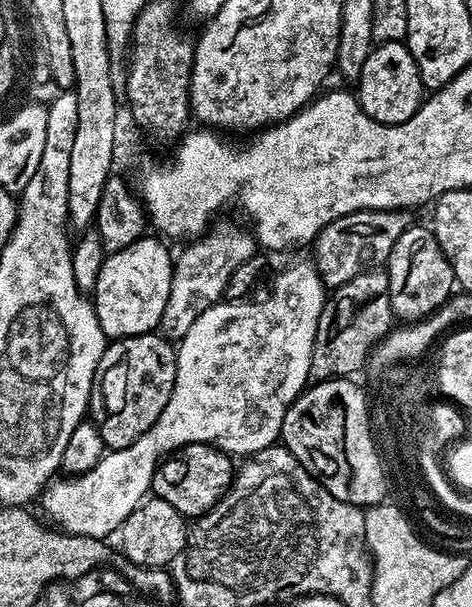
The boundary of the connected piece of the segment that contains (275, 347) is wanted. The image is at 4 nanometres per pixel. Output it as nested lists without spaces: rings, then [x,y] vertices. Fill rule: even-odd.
[[[307,261],[307,263],[295,263],[292,267],[285,268],[276,277],[275,284],[271,287],[271,296],[268,299],[252,298],[250,301],[220,301],[213,304],[209,309],[205,309],[205,313],[201,313],[201,317],[197,317],[197,321],[193,321],[193,325],[189,325],[189,333],[185,333],[185,337],[178,340],[175,352],[177,377],[173,381],[173,393],[169,393],[169,405],[165,405],[165,409],[161,409],[161,417],[157,417],[155,424],[145,433],[141,433],[141,437],[137,437],[137,441],[133,441],[133,445],[129,445],[120,451],[108,450],[91,471],[85,472],[84,475],[59,477],[48,483],[43,488],[41,496],[41,504],[43,503],[44,509],[53,518],[59,519],[58,526],[66,531],[67,534],[97,537],[98,539],[106,540],[108,538],[107,535],[114,536],[129,517],[129,513],[133,513],[133,509],[137,509],[140,503],[148,498],[151,491],[153,473],[159,468],[159,464],[163,462],[164,458],[178,451],[179,448],[184,447],[187,443],[208,443],[210,447],[215,447],[219,451],[225,451],[232,457],[256,455],[261,449],[272,446],[280,438],[279,430],[285,421],[285,413],[289,409],[289,405],[293,405],[293,401],[308,386],[307,378],[309,377],[309,365],[311,364],[311,354],[313,353],[313,341],[317,333],[317,321],[321,317],[321,309],[327,297],[328,292],[323,286],[318,269],[315,268],[314,262]]]

